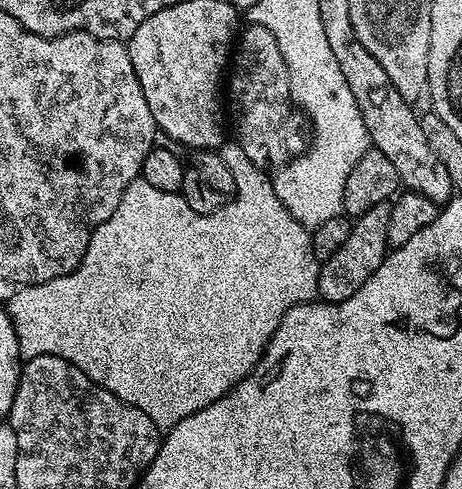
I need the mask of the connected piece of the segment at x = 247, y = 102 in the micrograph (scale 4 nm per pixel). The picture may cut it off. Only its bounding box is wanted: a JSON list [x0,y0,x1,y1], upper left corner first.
[229,23,309,170]

